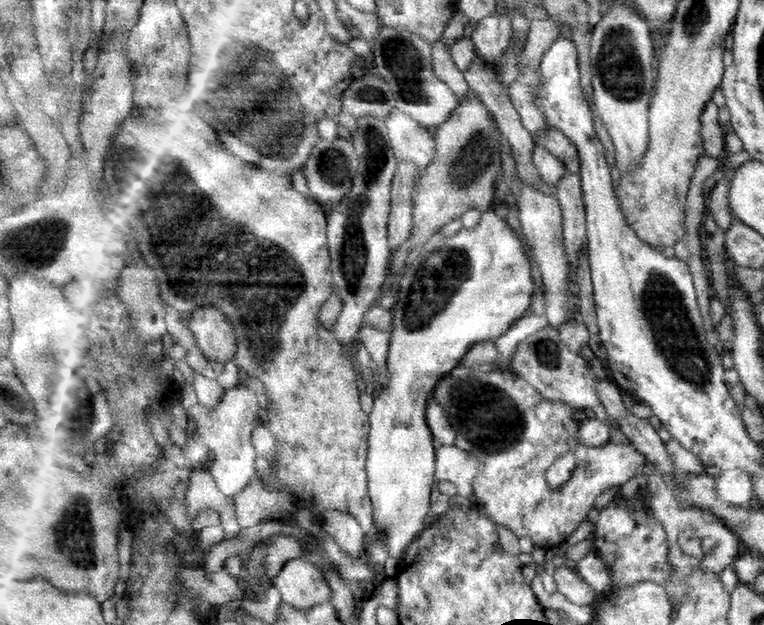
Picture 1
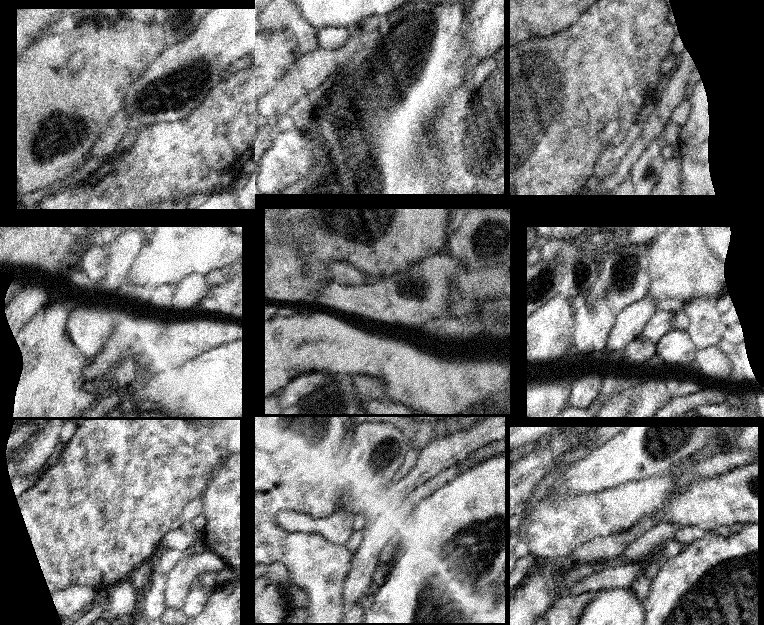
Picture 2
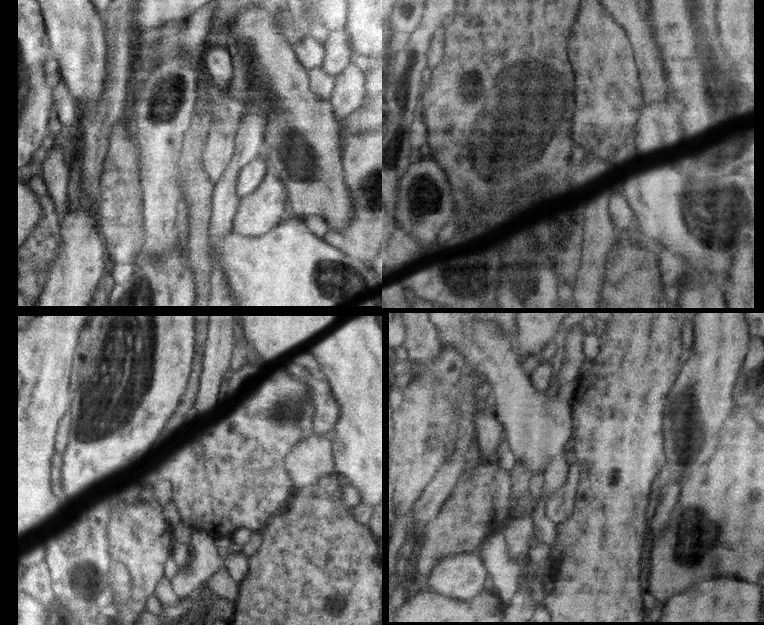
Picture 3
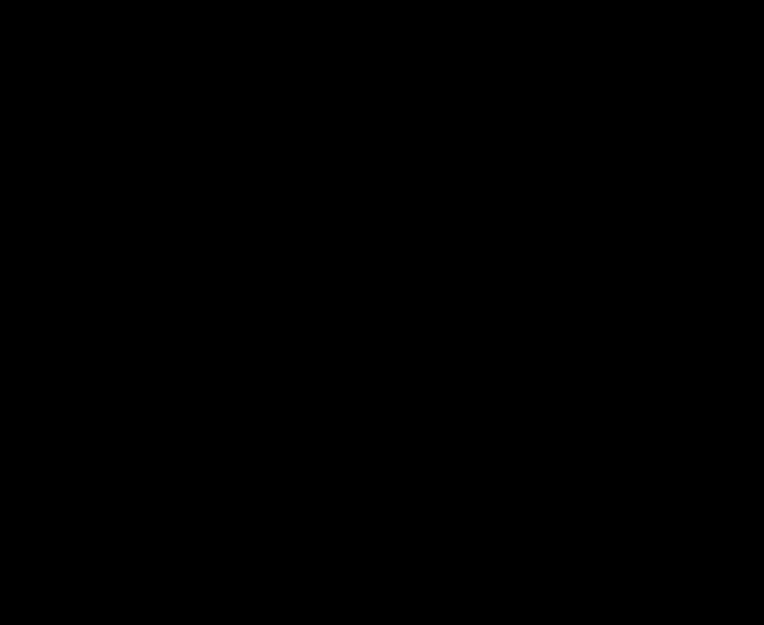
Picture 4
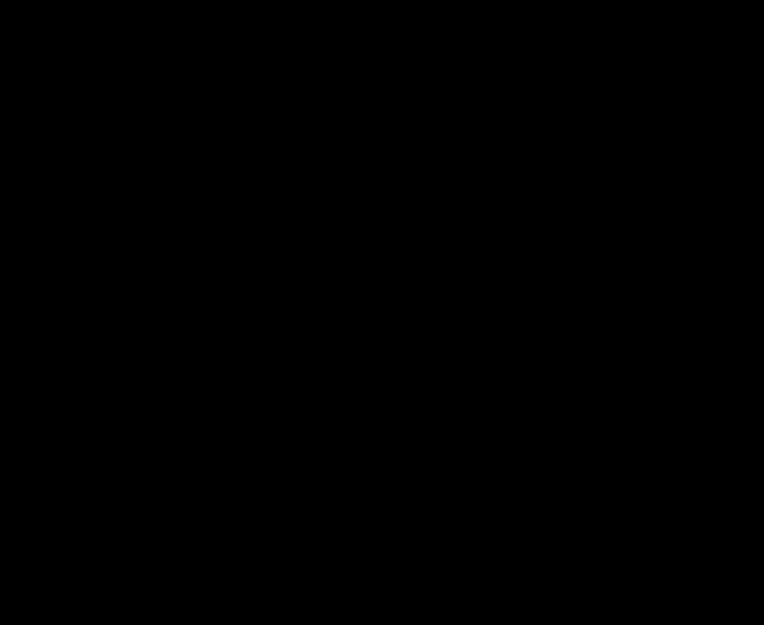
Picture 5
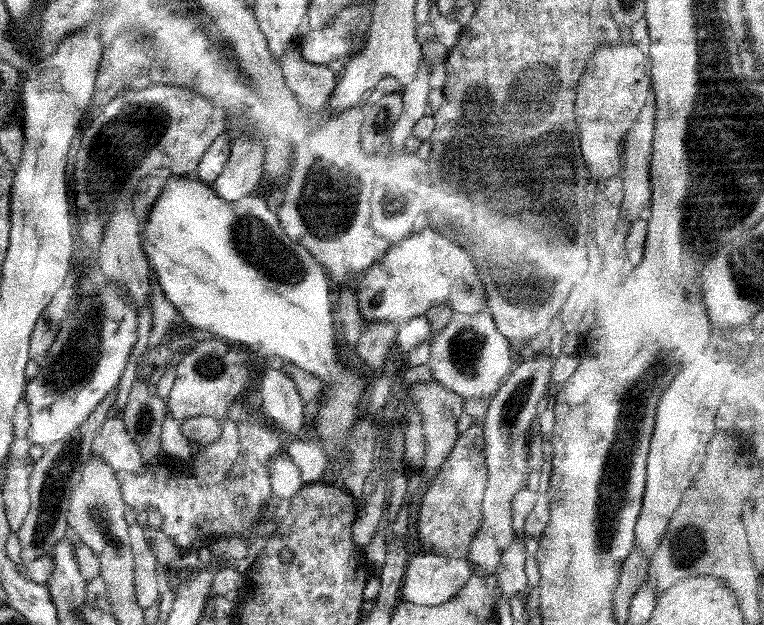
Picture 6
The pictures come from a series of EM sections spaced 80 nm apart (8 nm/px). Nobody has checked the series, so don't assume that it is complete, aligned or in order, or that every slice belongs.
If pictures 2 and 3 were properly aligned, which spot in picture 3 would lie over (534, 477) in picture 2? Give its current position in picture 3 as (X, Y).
(178, 235)

